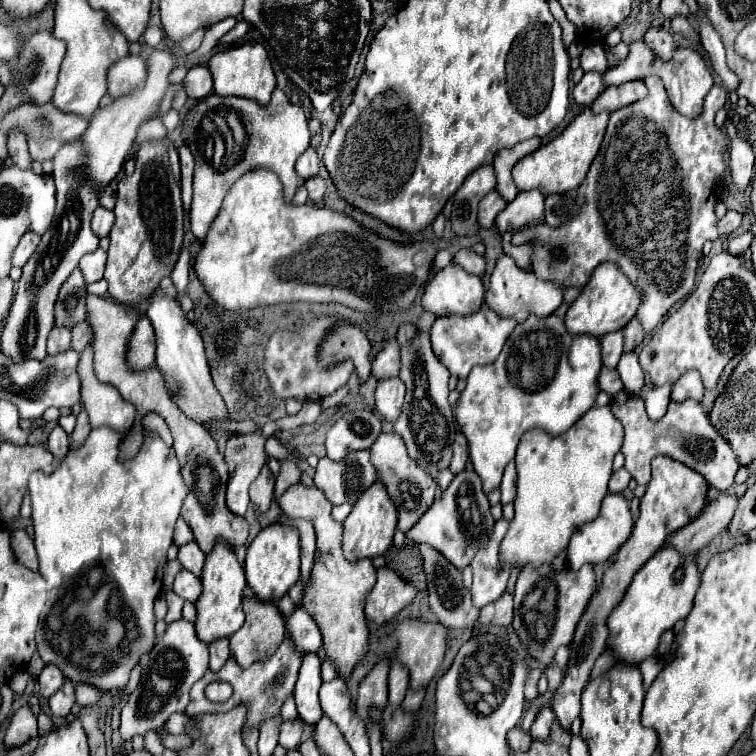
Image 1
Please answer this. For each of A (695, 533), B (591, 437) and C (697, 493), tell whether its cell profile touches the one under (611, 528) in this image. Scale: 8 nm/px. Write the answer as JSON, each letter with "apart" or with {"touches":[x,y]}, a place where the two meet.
{"A":"apart","B":{"touches":[586,523]},"C":{"touches":[625,541]}}

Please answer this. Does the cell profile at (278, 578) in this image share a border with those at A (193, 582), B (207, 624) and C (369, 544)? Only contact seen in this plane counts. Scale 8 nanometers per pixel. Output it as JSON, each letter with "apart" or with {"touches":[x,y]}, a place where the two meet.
{"A":"apart","B":{"touches":[244,574]},"C":"apart"}

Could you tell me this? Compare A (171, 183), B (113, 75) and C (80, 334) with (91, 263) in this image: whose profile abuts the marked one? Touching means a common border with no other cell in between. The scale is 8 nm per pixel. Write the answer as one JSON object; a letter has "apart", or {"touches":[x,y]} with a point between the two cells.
{"A":{"touches":[105,265]},"B":"apart","C":"apart"}

